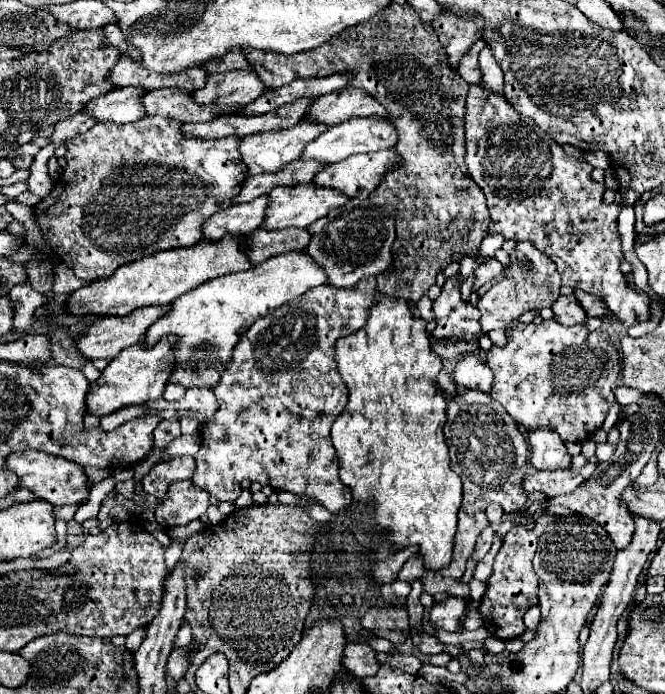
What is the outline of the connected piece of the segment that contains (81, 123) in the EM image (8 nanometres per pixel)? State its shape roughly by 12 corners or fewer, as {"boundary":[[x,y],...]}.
{"boundary":[[79,112],[57,122],[51,140],[71,140],[87,132],[95,118]]}

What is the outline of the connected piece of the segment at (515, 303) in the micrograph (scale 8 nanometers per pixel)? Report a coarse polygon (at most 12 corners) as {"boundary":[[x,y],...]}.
{"boundary":[[531,242],[477,304],[483,334],[559,298],[561,276]]}

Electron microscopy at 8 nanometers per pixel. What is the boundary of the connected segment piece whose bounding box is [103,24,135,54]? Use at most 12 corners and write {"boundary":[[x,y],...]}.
{"boundary":[[117,24],[105,26],[105,38],[123,54],[131,54],[135,46],[127,40]]}

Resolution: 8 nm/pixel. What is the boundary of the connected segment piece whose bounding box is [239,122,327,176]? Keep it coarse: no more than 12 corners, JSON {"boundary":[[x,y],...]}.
{"boundary":[[299,122],[241,140],[249,176],[279,172],[327,126]]}

